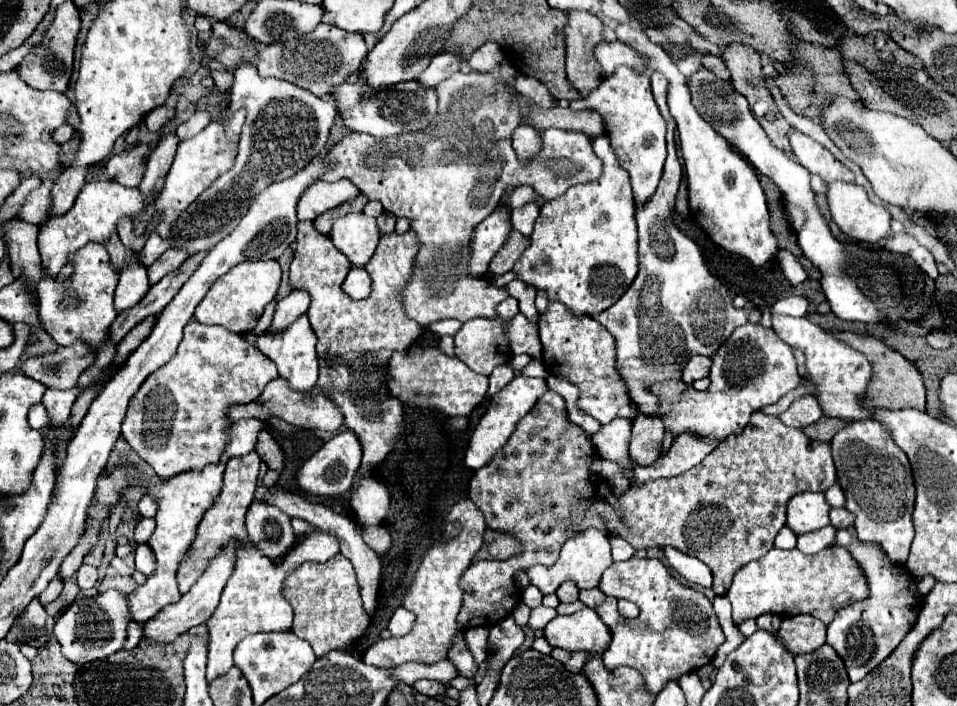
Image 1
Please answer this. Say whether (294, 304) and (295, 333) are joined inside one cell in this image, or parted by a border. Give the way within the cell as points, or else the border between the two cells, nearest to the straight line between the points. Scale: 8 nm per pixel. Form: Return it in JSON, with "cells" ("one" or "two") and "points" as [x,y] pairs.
{"cells":"two","points":[[268,332],[271,335],[281,334],[281,331],[286,331],[286,328],[293,324],[296,318],[306,313]]}

